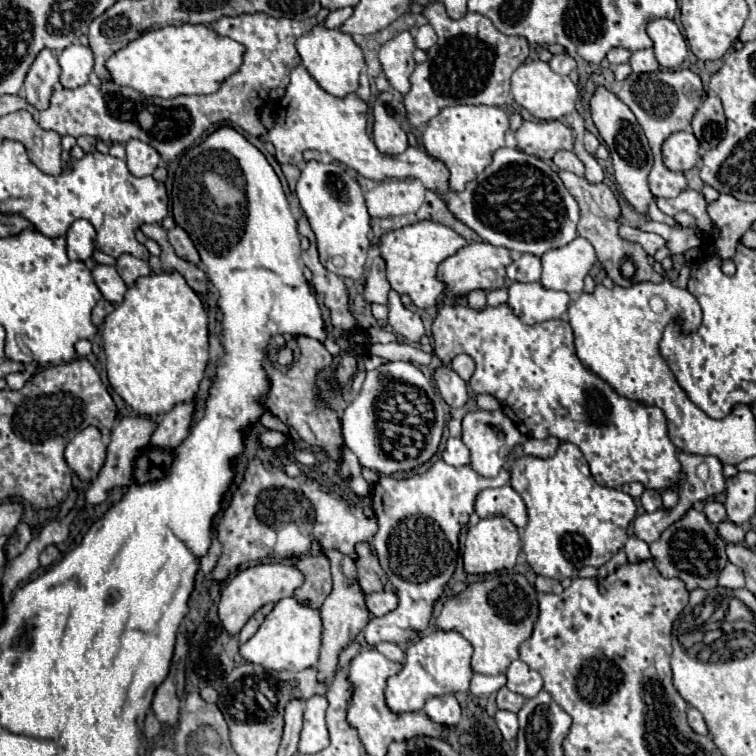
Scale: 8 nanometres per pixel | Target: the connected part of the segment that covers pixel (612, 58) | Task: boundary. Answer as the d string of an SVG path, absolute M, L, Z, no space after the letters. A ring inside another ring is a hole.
M614 48L614 50L610 50L610 54L608 54L608 62L612 64L612 66L618 66L618 64L622 64L622 62L628 62L630 60L630 50L624 50L624 48Z

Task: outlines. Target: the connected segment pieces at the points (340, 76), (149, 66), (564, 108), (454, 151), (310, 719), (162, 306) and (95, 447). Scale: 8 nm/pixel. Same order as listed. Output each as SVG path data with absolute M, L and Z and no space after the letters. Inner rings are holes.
M318 24L308 34L296 40L296 48L308 74L328 94L344 98L350 92L358 90L358 76L360 76L360 70L364 68L364 56L362 56L362 50L354 44L354 40L348 34L342 34L340 30L328 30L322 24Z
M182 24L148 30L118 50L108 62L110 78L144 96L176 98L182 94L214 94L220 84L242 66L244 46L218 36L206 24Z
M532 58L532 60L526 60L512 74L512 96L514 96L516 104L526 108L534 118L556 120L556 118L568 116L576 108L578 88L568 76L560 76L560 74L552 72L546 62L540 62L538 58Z
M462 104L448 106L426 124L426 130L422 132L422 146L432 158L440 160L448 168L450 172L448 186L454 192L460 192L492 162L492 154L504 146L506 130L508 130L508 116L500 108L462 106Z
M312 696L306 700L304 710L304 728L300 732L298 752L316 754L328 746L328 728L326 728L326 708L328 700L324 696Z
M178 272L142 276L128 288L124 302L106 316L102 342L114 392L136 414L166 414L198 392L208 364L208 314Z
M98 428L80 430L66 446L66 462L78 474L80 480L90 482L98 476L106 460L106 444L102 442Z

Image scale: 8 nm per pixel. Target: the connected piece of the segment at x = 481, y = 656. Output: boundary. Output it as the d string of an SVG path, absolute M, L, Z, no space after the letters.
M500 572L482 582L470 584L464 592L450 598L440 616L436 628L442 632L460 632L472 646L472 670L480 674L504 674L508 664L520 656L518 646L532 636L532 628L538 618L536 590L530 582L516 572Z

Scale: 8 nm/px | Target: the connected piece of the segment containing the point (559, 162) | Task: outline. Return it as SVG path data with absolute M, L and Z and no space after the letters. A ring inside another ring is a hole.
M560 150L554 160L552 160L560 170L568 170L568 172L574 172L578 176L584 176L584 164L578 160L578 156L574 152L566 152L566 150Z

